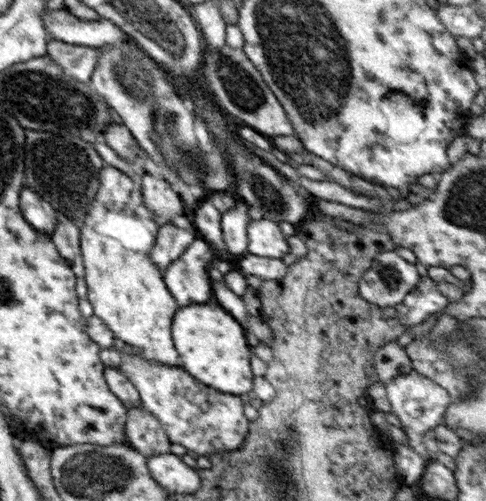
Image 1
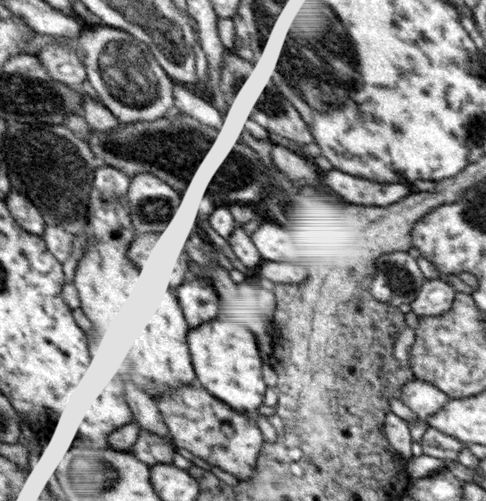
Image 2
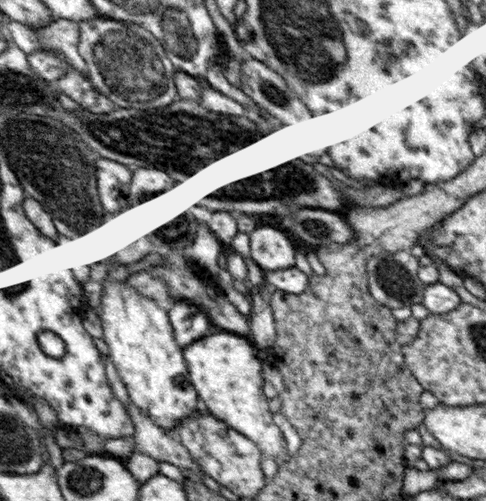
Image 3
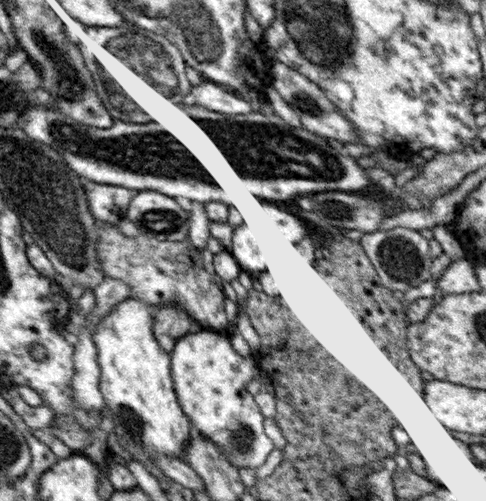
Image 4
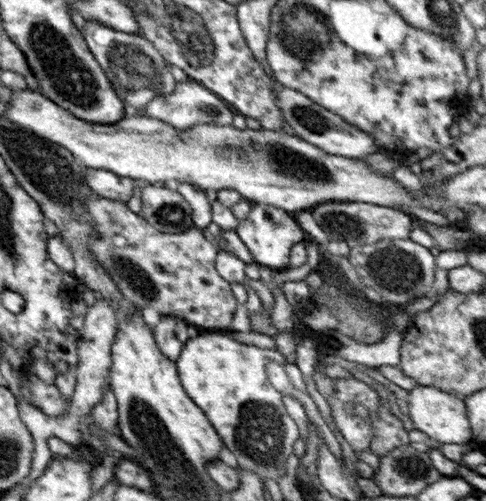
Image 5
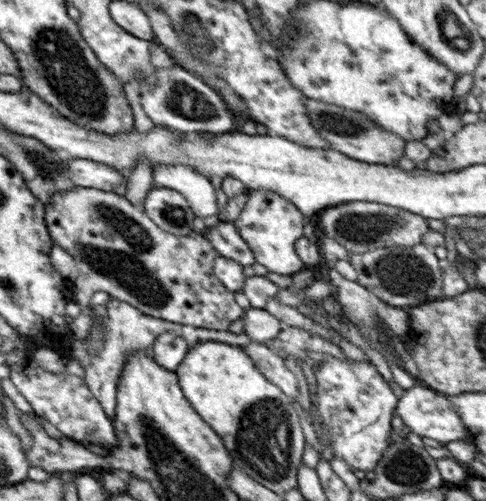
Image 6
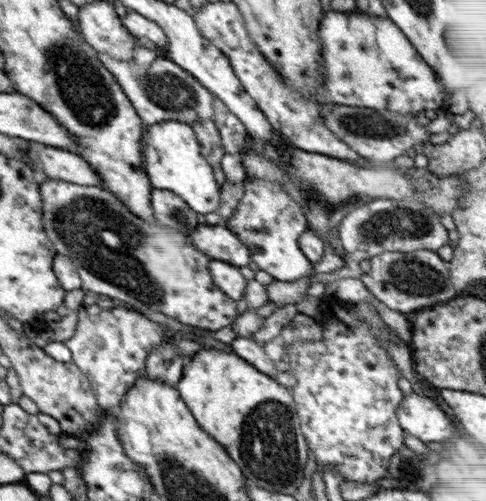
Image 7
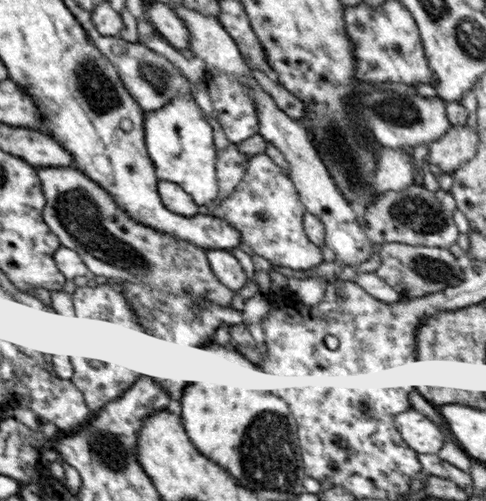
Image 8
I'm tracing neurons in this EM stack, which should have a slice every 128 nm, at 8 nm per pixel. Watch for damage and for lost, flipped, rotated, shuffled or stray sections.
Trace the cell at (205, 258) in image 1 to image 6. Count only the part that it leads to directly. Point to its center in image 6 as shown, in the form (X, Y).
(169, 350)

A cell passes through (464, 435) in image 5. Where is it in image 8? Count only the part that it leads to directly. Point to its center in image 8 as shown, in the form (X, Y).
(424, 438)

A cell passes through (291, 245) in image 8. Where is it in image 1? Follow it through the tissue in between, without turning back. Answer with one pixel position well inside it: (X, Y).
(264, 238)

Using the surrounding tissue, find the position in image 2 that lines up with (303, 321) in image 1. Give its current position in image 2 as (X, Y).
(313, 327)

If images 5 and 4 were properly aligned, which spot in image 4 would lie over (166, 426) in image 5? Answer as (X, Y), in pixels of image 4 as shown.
(153, 438)

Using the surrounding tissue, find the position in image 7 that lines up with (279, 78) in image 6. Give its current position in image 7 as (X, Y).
(279, 78)

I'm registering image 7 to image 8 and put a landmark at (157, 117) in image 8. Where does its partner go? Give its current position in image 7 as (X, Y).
(155, 127)

